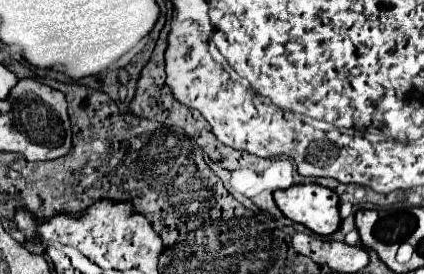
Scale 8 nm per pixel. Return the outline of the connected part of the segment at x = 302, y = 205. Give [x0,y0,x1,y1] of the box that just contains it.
[274,185,340,235]

